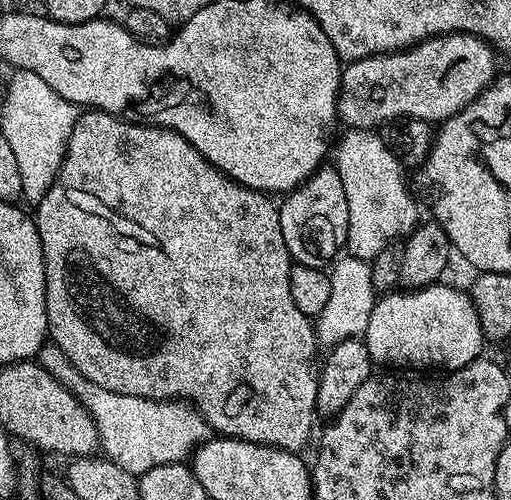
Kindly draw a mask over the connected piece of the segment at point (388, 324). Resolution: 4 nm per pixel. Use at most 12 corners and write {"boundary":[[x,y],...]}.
{"boundary":[[445,284],[378,296],[374,366],[452,371],[487,338],[472,296]]}

